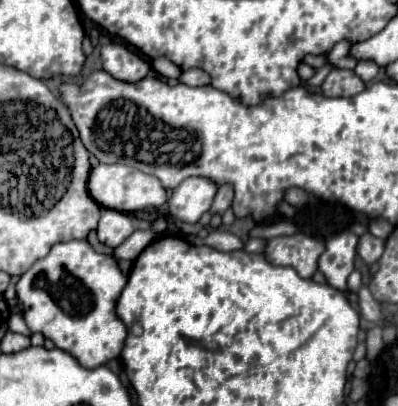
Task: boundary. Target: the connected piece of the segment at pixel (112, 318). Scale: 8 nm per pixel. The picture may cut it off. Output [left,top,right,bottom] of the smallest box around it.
[16,239,128,369]

